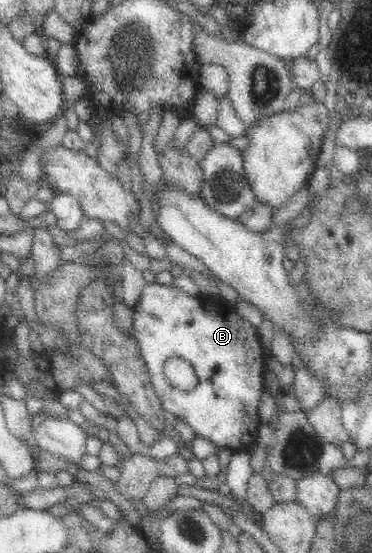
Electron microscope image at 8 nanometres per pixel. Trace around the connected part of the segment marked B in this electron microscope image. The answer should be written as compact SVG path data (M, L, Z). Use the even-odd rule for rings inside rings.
M154 282L146 285L146 287L142 290L139 302L133 306L132 309L133 333L135 333L135 339L137 339L137 343L139 343L139 349L141 349L143 361L147 366L147 371L152 386L154 387L154 392L161 402L162 410L170 412L171 414L175 415L175 417L183 419L194 430L194 434L196 436L210 440L218 447L226 446L230 448L239 448L239 446L245 446L245 444L256 443L259 426L263 424L258 407L263 389L265 389L262 376L267 367L266 358L268 352L262 346L257 328L251 325L247 320L244 320L241 315L237 313L236 305L217 296L192 297L191 295L187 294L187 292L183 291L183 289L176 287L174 284L164 285ZM171 358L181 358L181 360L185 360L185 362L187 362L193 368L195 375L197 375L198 384L194 390L191 390L191 392L180 392L179 390L176 390L173 386L171 386L171 384L169 384L167 378L164 376L165 362L167 362L167 360L171 360Z

